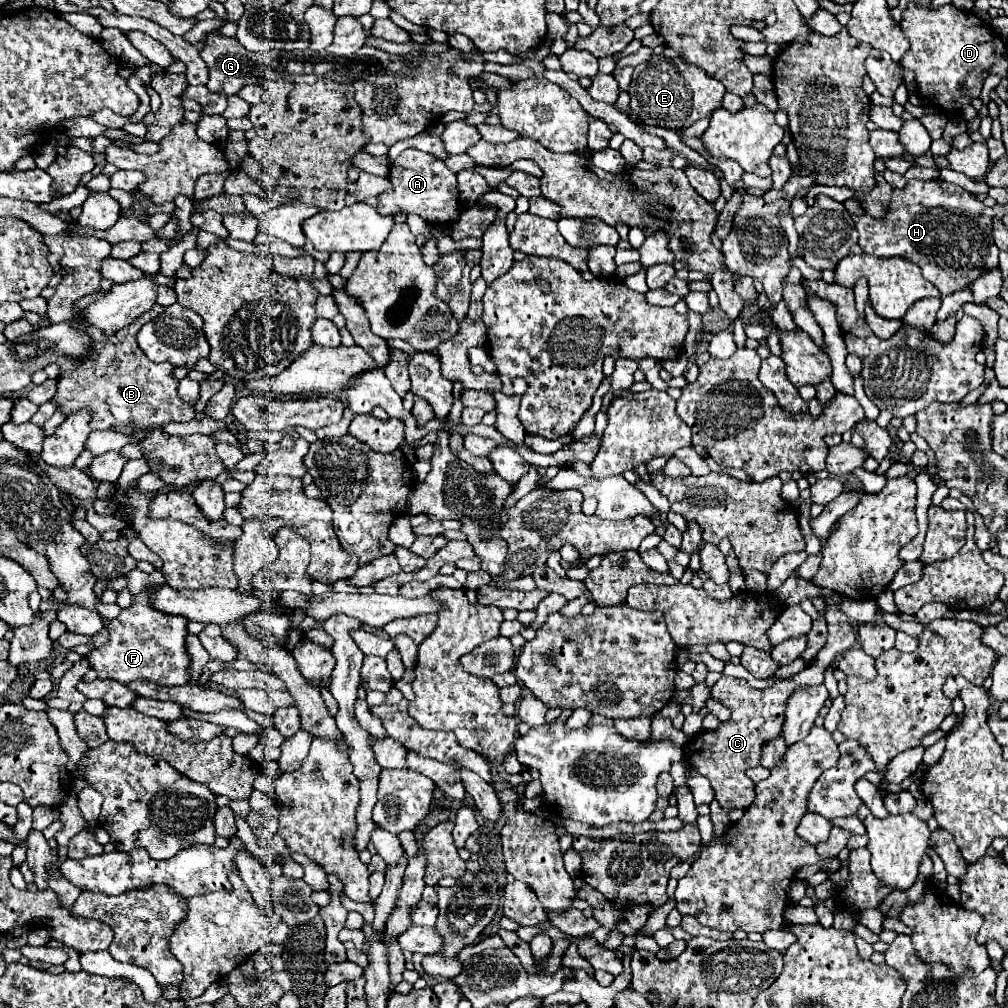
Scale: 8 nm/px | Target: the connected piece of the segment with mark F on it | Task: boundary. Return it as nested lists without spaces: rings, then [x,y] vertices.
[[[142,590],[134,596],[128,610],[108,622],[108,642],[88,654],[98,678],[110,678],[122,684],[150,680],[160,686],[182,686],[190,682],[190,654],[186,650],[188,618],[156,610],[152,606],[152,594],[150,590]]]

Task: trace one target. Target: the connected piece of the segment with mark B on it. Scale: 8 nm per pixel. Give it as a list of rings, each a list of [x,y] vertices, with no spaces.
[[[154,306],[114,336],[104,336],[100,330],[88,328],[98,346],[86,358],[64,358],[58,362],[62,376],[58,378],[54,400],[64,416],[88,410],[92,416],[92,430],[114,430],[126,436],[132,436],[136,430],[150,430],[152,426],[166,426],[170,422],[190,422],[196,416],[194,406],[182,402],[176,394],[178,382],[172,378],[172,364],[148,360],[136,342],[138,330],[148,320],[160,316],[162,310],[162,306]]]

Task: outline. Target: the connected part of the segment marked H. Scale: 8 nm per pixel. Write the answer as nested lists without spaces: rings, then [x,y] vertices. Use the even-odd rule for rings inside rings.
[[[910,180],[906,188],[894,190],[890,210],[882,220],[874,220],[872,216],[854,216],[856,230],[860,234],[860,248],[866,254],[878,256],[878,258],[894,258],[902,256],[922,268],[922,274],[926,280],[930,280],[942,296],[960,292],[968,288],[976,278],[980,278],[986,272],[998,270],[998,248],[992,242],[992,220],[996,216],[1002,216],[1002,208],[986,208],[974,194],[968,190],[948,184],[944,180],[932,180],[932,182],[922,182],[922,180]]]

